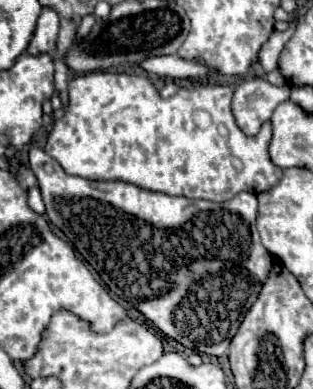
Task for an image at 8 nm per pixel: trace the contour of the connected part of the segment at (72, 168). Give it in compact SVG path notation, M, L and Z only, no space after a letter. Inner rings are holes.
M111 71L75 75L69 81L67 113L53 123L45 151L59 161L69 175L85 179L121 179L167 195L229 201L241 191L263 193L275 187L283 177L283 169L269 159L269 141L273 133L271 121L265 121L257 135L245 135L235 123L231 97L233 91L227 85L197 85L193 89L181 87L175 95L163 99L149 79L137 75Z

